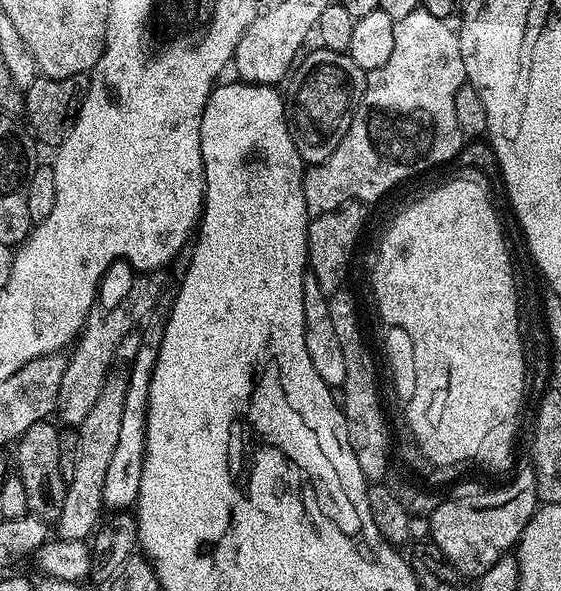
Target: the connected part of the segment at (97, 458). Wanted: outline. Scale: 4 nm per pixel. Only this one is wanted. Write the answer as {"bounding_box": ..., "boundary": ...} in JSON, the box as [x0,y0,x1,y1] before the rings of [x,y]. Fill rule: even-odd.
{"bounding_box":[57,376,127,541],"boundary":[[[108,376],[105,387],[101,387],[101,395],[97,395],[97,403],[93,403],[89,415],[77,426],[77,467],[73,471],[73,479],[68,481],[65,491],[65,507],[57,522],[58,540],[87,541],[100,528],[99,516],[105,513],[103,492],[105,491],[105,474],[117,448],[117,439],[121,428],[121,415],[124,414],[125,393],[127,391],[126,376]]]}

